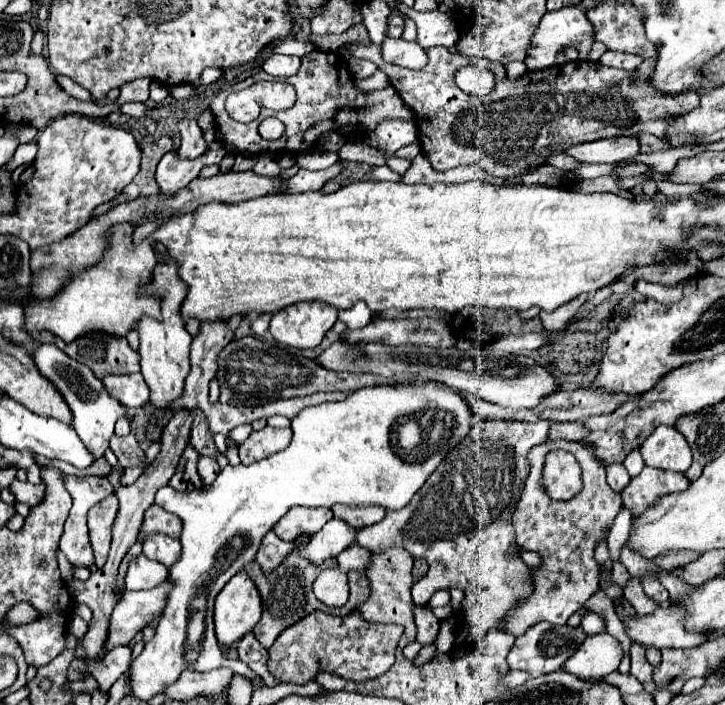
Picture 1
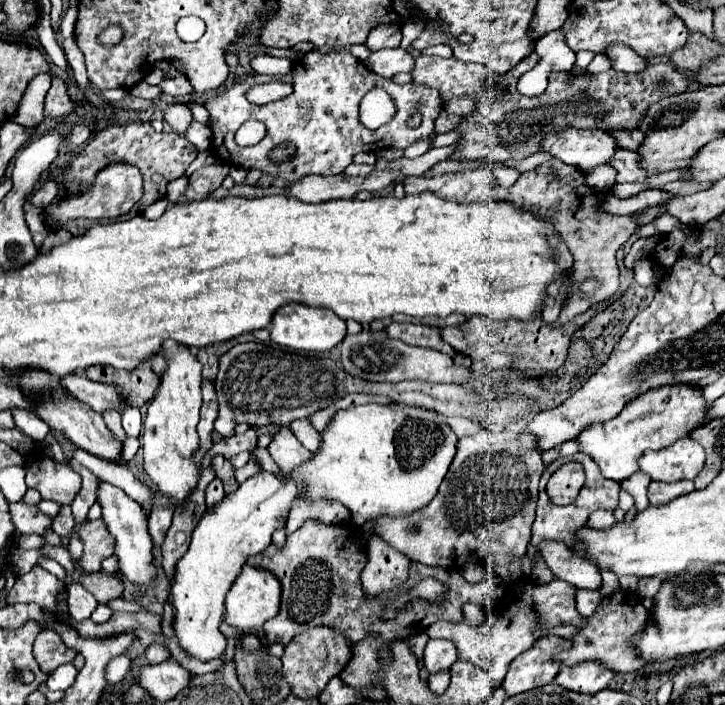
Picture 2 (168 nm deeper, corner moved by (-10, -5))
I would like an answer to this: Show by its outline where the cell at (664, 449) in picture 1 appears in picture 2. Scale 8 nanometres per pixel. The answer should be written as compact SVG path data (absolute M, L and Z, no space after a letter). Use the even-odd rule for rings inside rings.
M685 436L663 450L647 450L639 458L641 472L659 482L693 480L705 464L705 452L699 442Z

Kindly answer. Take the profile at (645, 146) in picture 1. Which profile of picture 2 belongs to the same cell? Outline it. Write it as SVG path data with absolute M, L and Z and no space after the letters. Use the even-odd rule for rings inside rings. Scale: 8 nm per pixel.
M609 130L609 134L615 138L615 142L619 142L619 146L637 152L641 142L645 140L641 130Z

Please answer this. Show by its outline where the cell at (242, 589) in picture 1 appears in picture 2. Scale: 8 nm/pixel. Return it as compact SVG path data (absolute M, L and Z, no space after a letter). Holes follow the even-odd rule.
M243 566L239 578L233 582L231 592L227 592L225 598L225 622L241 630L255 630L279 612L279 602L281 586L279 580L275 580L275 574L271 574L269 570L257 570L255 566Z

